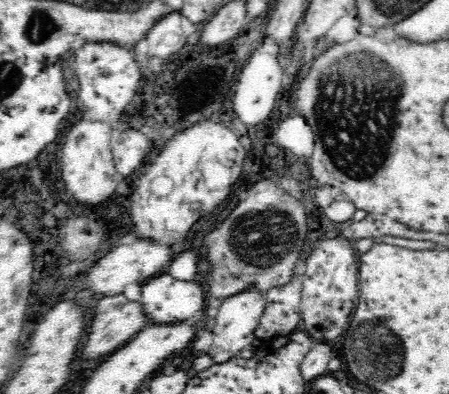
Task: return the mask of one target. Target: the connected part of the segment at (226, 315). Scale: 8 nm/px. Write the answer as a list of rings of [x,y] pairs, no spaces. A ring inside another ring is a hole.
[[[250,285],[244,290],[223,299],[218,314],[210,320],[214,324],[214,326],[210,326],[213,344],[209,348],[208,354],[214,359],[215,363],[226,362],[226,360],[236,357],[236,354],[239,354],[250,344],[254,344],[254,340],[257,338],[256,328],[260,326],[260,320],[264,316],[266,304],[268,304],[265,292],[258,289],[256,285]]]

